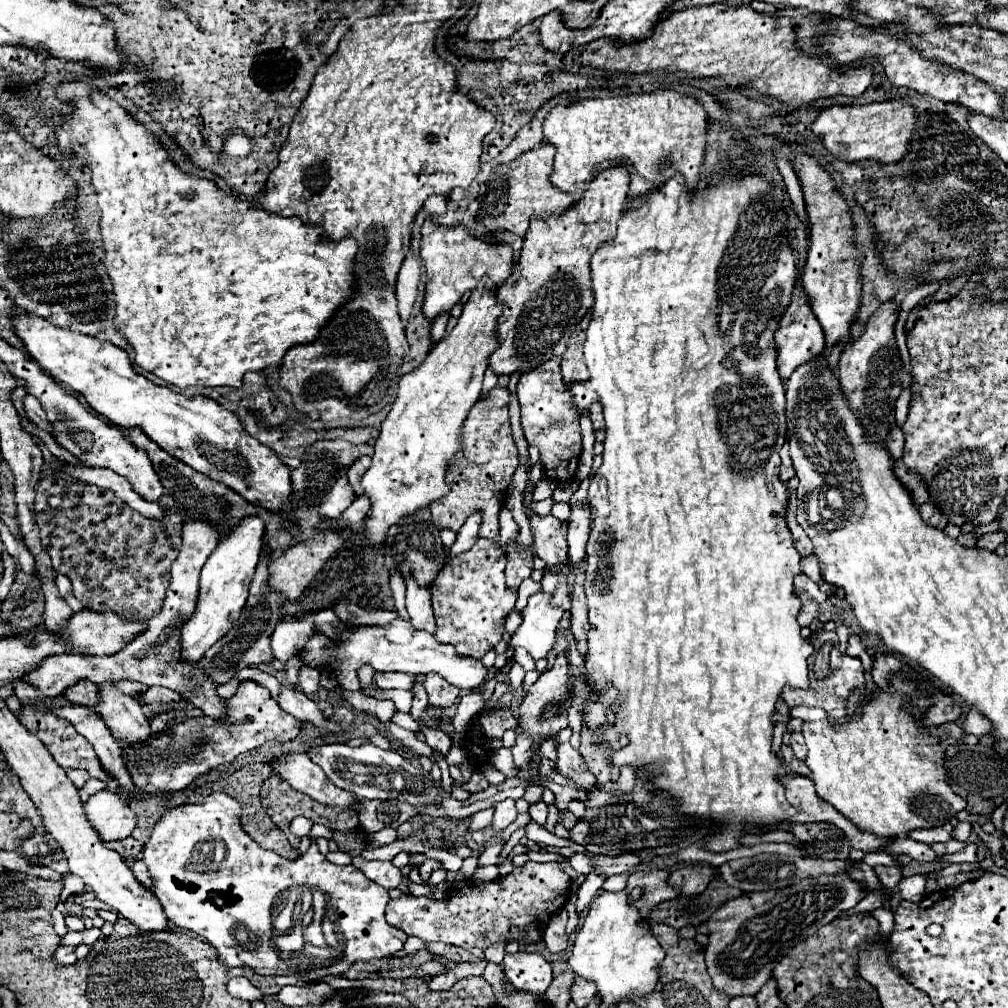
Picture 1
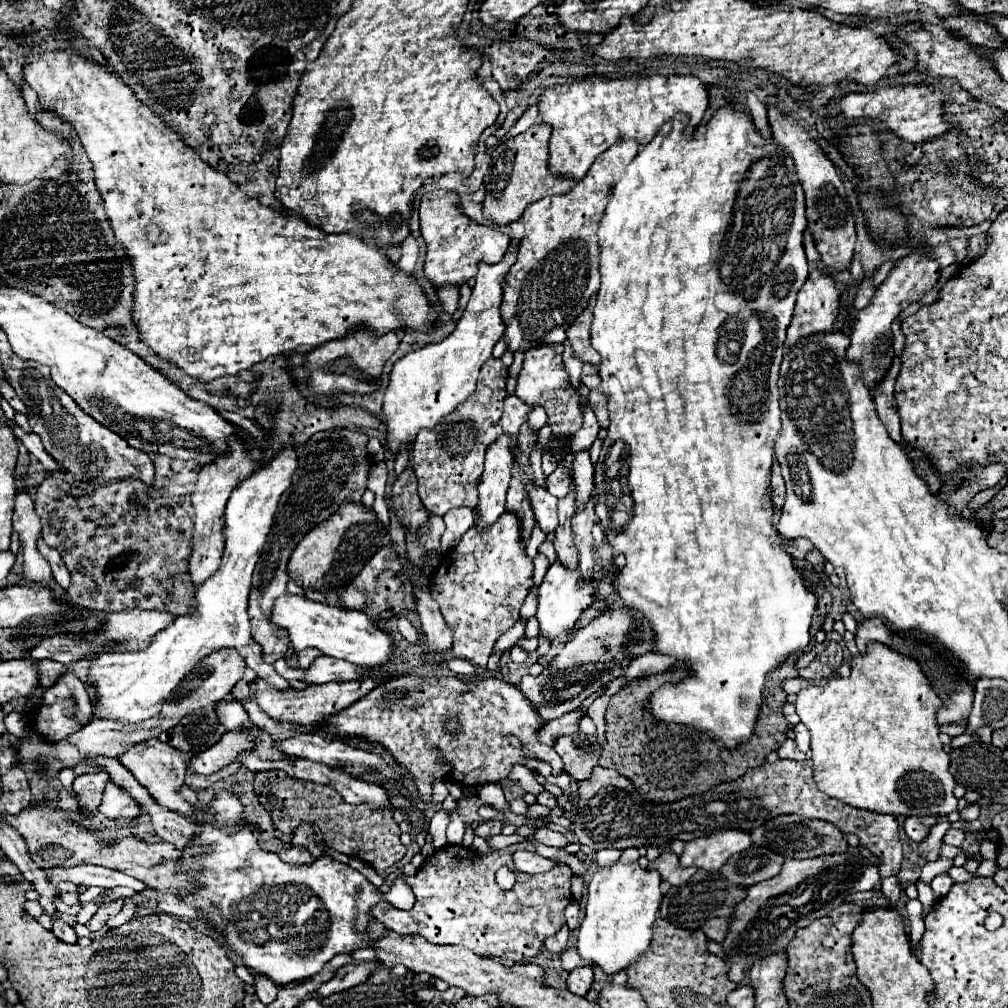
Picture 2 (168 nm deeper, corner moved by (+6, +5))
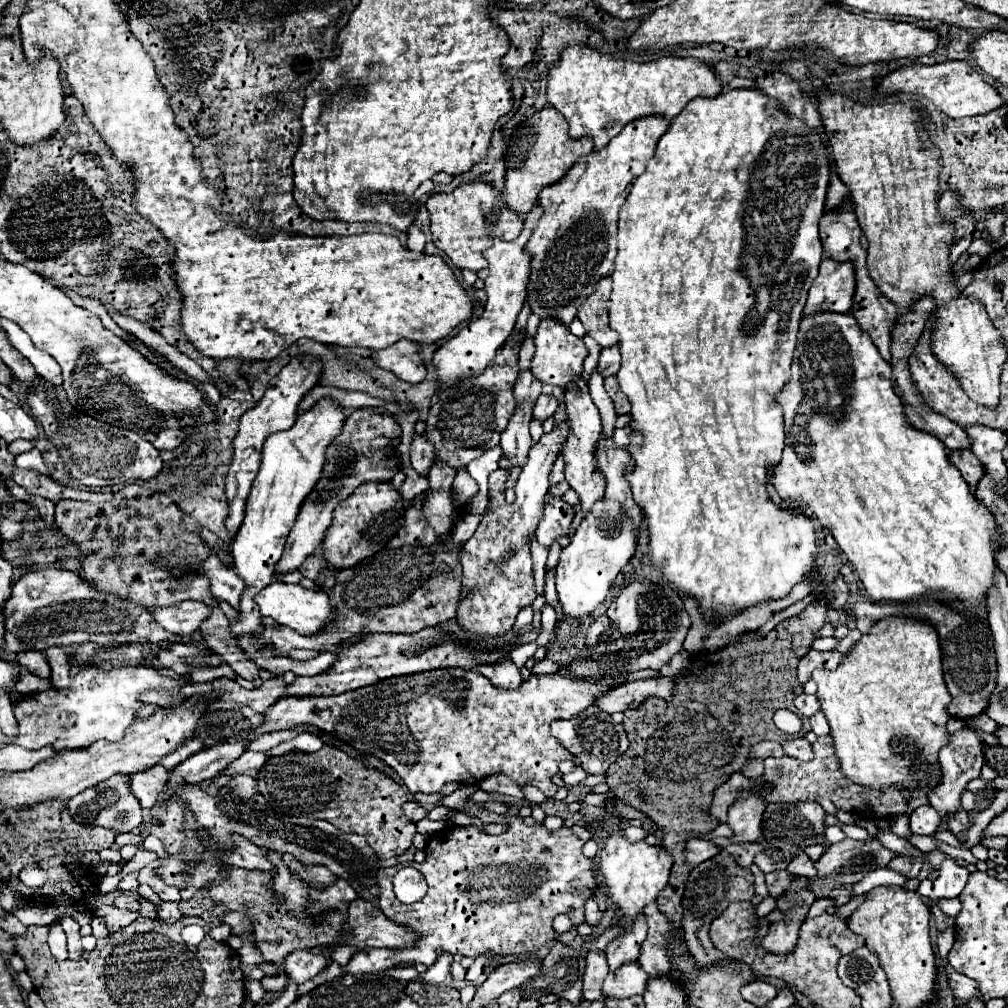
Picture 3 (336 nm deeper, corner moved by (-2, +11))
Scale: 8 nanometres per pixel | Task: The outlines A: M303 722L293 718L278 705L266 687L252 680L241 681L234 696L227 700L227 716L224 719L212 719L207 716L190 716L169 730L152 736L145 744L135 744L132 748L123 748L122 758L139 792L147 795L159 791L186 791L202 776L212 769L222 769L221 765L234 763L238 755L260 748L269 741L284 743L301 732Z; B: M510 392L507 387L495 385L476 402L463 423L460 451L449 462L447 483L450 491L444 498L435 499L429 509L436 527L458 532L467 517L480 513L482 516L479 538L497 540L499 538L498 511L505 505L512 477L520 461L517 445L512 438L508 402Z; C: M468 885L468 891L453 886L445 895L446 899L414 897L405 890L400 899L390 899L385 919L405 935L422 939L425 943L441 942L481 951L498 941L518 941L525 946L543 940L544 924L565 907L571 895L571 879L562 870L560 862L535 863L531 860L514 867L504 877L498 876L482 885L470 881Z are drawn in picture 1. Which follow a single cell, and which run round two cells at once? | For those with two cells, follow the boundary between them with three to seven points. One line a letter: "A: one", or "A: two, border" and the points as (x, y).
A: one
B: one
C: one

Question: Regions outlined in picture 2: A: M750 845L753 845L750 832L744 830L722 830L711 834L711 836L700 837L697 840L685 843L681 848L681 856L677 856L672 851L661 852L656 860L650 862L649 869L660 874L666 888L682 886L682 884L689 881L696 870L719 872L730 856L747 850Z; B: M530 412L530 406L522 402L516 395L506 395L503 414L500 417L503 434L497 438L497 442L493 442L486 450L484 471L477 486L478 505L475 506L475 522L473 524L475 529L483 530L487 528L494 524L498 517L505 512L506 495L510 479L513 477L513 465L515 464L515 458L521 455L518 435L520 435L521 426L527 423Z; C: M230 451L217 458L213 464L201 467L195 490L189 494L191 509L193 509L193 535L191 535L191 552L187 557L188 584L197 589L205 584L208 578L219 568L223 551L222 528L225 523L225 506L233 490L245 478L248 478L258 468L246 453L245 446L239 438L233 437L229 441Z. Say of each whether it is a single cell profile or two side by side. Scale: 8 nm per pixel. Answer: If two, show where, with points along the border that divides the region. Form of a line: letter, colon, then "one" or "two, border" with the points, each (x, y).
A: two, border (679, 856), (678, 863), (683, 868), (692, 867), (695, 870)
B: two, border (503, 434), (507, 437), (507, 447), (514, 458)
C: one

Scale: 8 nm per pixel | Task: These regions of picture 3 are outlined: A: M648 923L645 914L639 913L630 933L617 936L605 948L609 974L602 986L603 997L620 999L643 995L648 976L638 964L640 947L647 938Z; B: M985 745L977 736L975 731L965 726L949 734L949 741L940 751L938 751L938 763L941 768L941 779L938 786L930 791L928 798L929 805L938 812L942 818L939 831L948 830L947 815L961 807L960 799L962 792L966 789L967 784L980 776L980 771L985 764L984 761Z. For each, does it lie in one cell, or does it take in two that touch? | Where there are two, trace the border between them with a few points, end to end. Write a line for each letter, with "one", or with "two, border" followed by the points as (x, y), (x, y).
A: two, border (636, 959), (625, 961), (616, 969), (609, 971)
B: one

